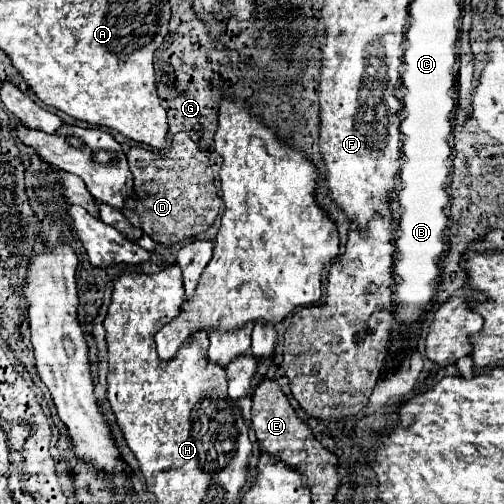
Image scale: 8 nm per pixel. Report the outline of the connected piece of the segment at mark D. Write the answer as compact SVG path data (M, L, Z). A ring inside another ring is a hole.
M186 131L176 133L170 147L132 147L126 157L134 175L134 197L124 201L122 213L134 227L142 229L156 243L172 245L194 239L214 223L216 215L220 213L222 199L214 187L212 167L206 151L202 151Z

